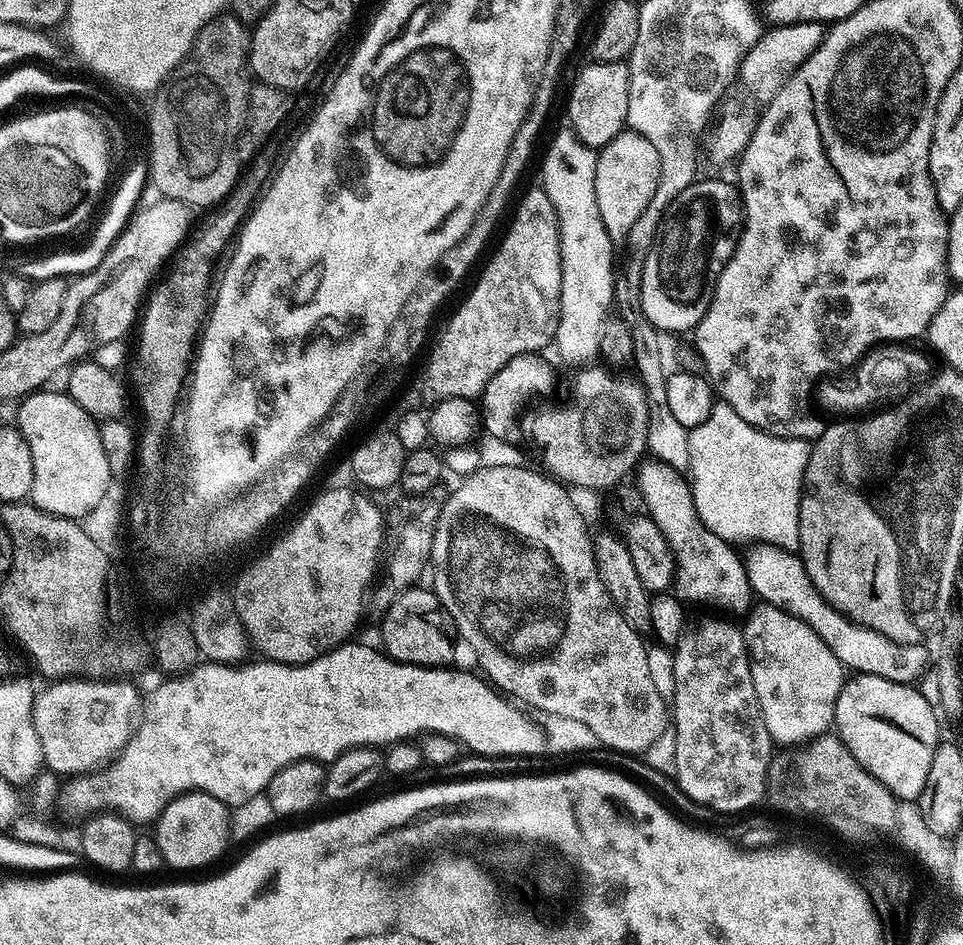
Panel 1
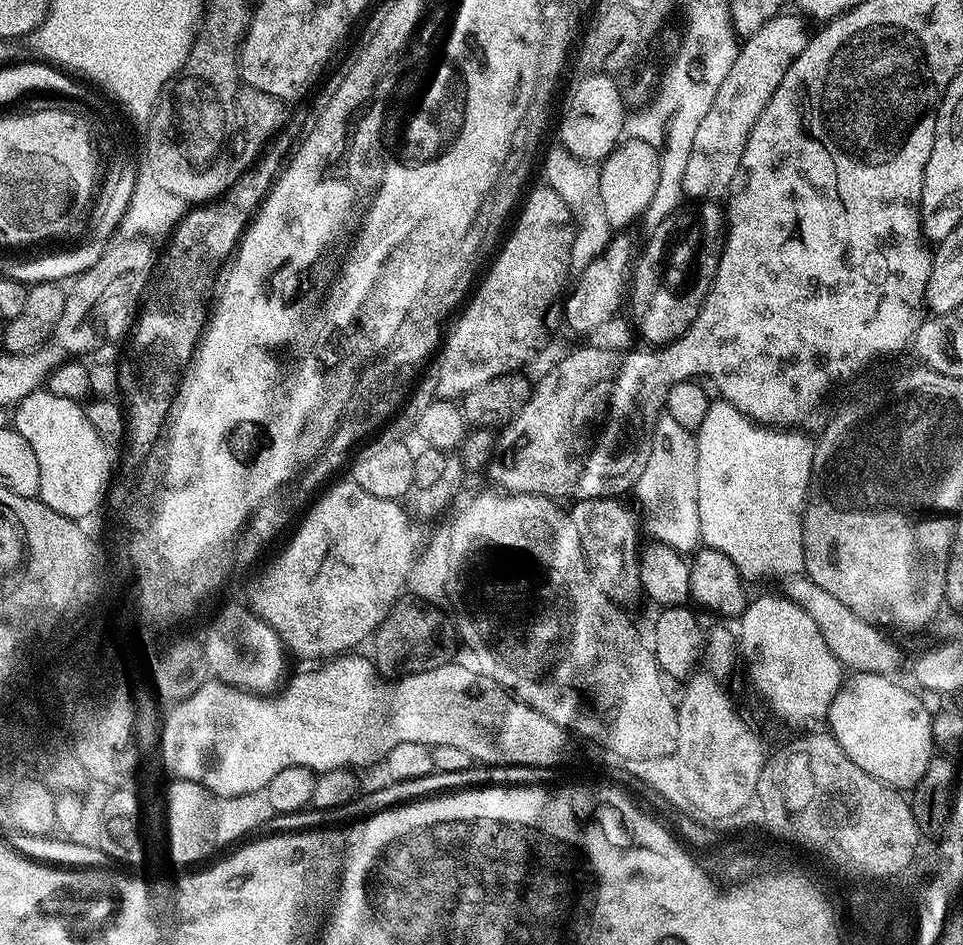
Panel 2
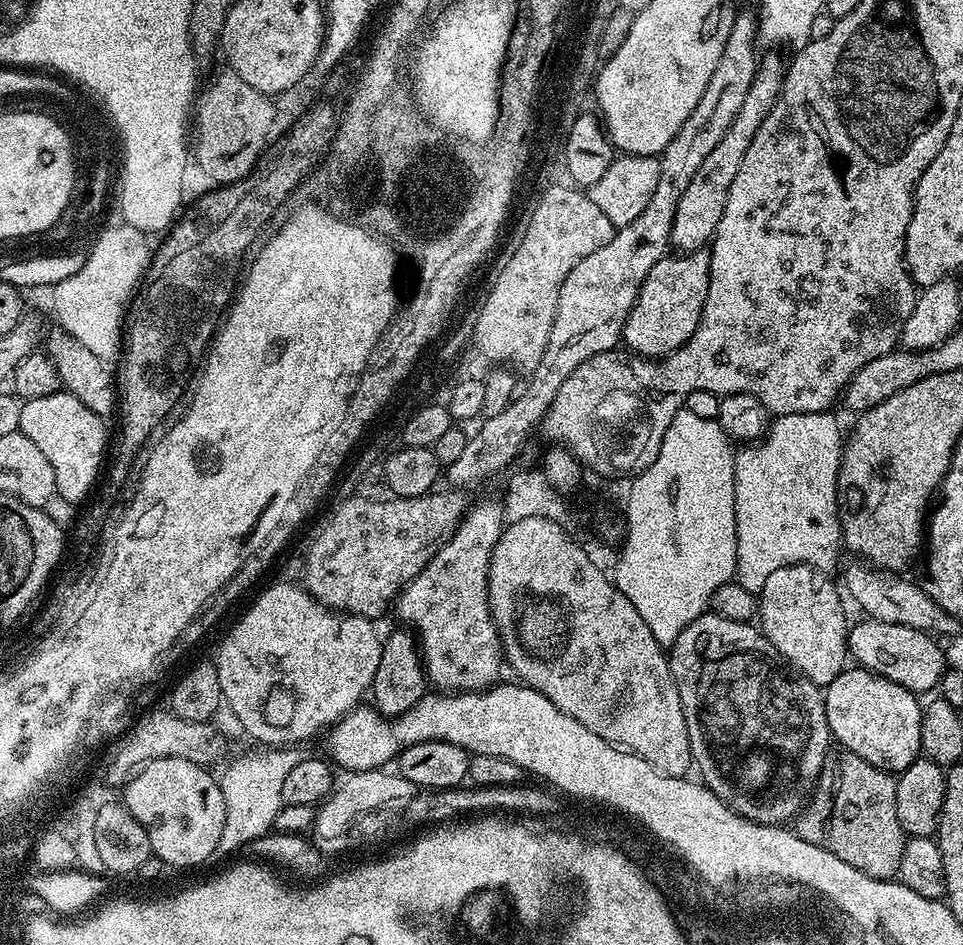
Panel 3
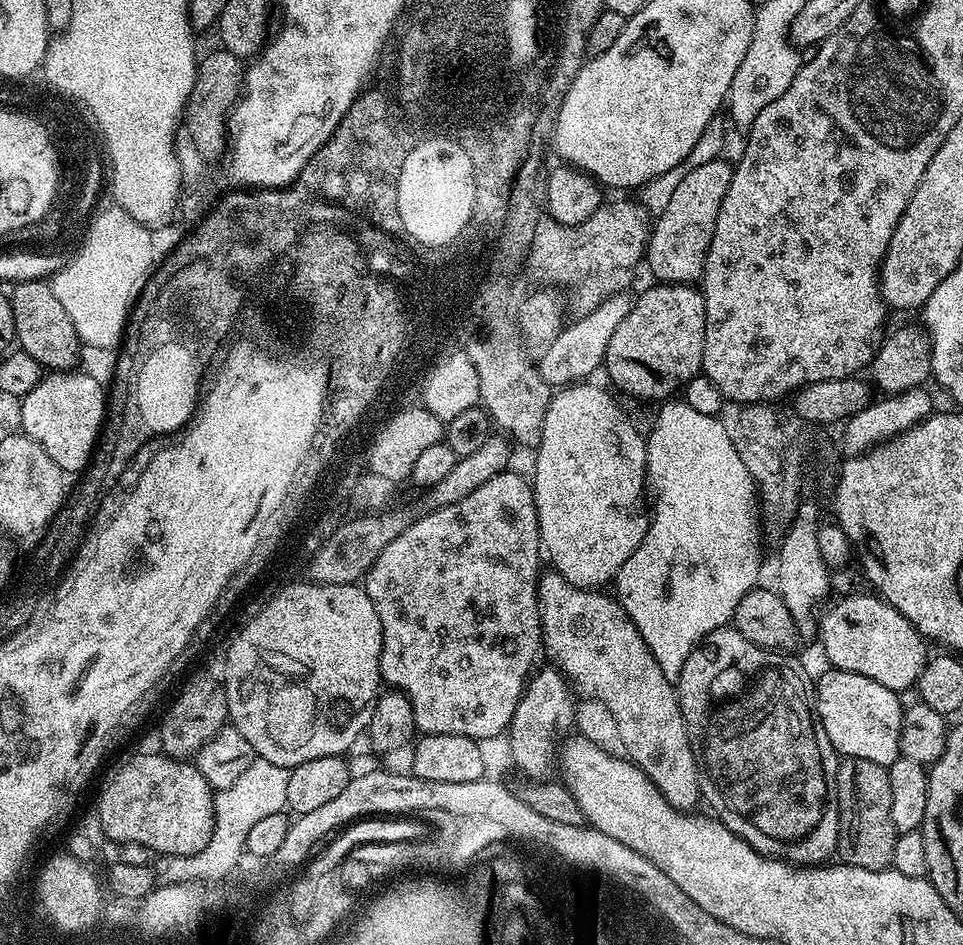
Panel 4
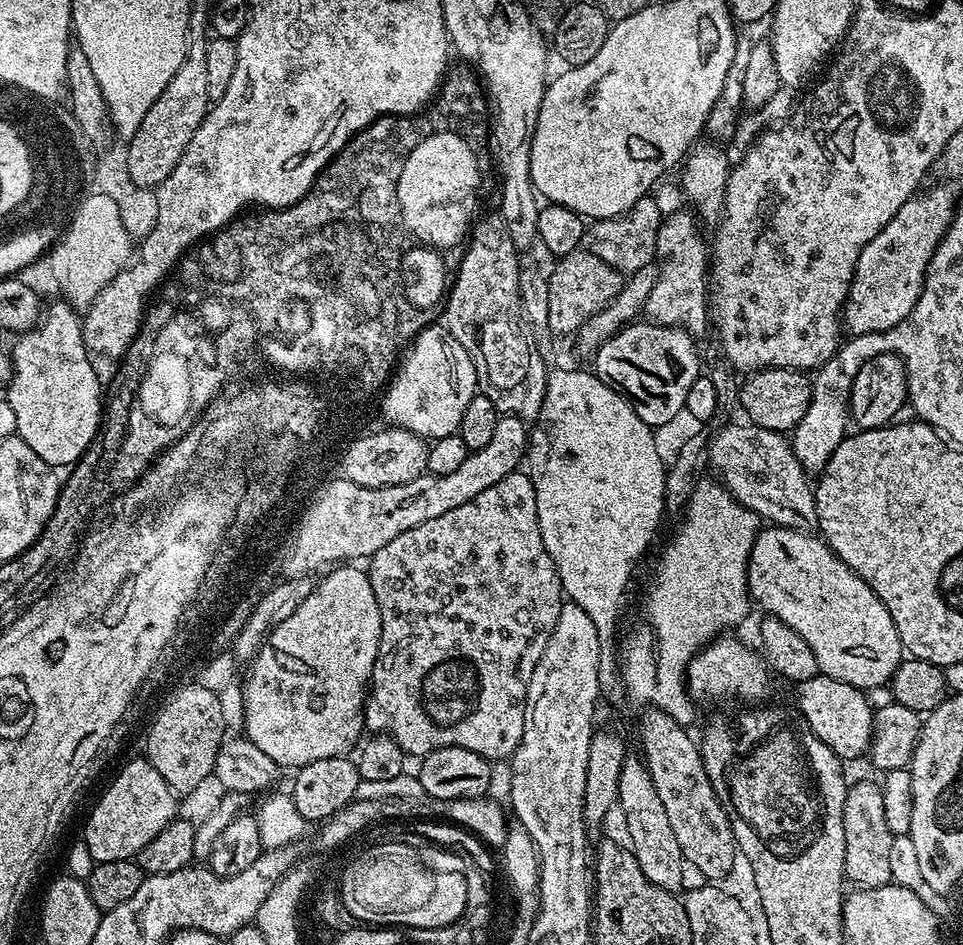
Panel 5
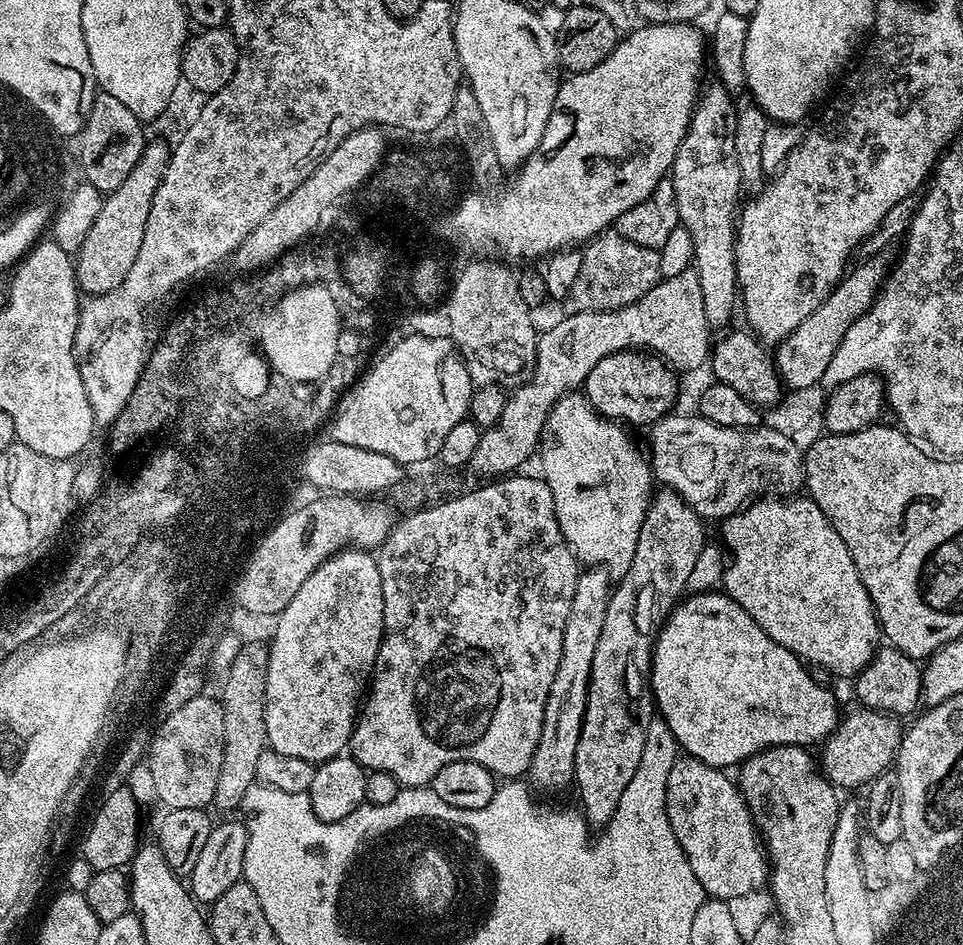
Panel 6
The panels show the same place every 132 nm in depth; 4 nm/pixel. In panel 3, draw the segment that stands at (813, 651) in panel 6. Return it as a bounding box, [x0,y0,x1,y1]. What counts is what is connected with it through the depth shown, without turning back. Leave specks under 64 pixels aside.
[847,618,946,694]

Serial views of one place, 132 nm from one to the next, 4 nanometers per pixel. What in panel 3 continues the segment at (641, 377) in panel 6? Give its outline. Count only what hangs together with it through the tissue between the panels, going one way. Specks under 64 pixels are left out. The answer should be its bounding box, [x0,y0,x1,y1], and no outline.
[622,251,710,358]

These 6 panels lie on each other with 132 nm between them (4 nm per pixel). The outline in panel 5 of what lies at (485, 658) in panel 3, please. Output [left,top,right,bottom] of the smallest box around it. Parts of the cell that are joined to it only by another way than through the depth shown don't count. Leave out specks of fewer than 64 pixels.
[364,470,562,762]

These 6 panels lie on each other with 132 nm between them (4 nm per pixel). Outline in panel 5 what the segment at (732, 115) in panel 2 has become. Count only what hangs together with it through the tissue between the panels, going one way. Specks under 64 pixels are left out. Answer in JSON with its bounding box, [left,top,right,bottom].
[642,212,710,338]

